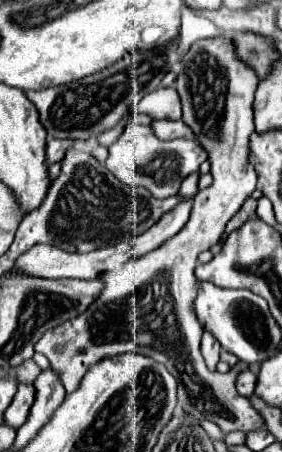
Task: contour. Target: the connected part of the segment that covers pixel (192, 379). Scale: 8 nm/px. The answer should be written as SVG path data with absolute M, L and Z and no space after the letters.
M227 36L197 40L183 56L175 90L181 96L183 122L193 128L197 140L209 154L213 184L207 190L199 190L193 198L191 218L177 236L169 238L163 248L129 260L117 272L109 272L105 276L105 290L87 312L41 336L37 352L61 374L67 392L75 392L81 378L99 360L135 352L161 360L177 378L179 406L195 418L215 422L223 434L233 430L247 434L265 426L263 416L253 408L251 400L239 396L235 390L235 378L239 374L235 366L227 374L207 370L199 350L203 328L191 308L197 288L193 272L199 252L221 240L225 224L237 214L257 184L257 174L247 160L249 136L255 130L251 106L257 82L257 74L245 62L237 60L233 40Z

